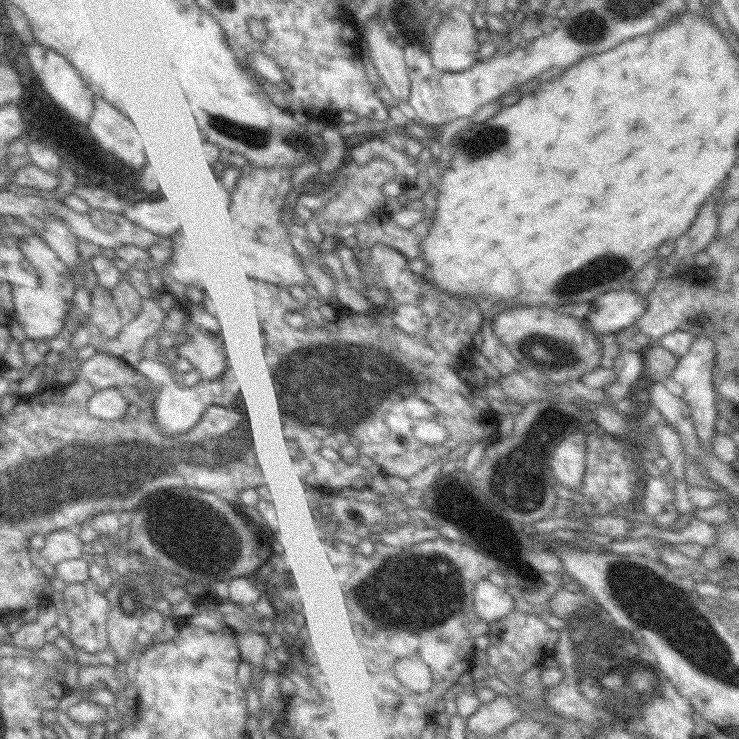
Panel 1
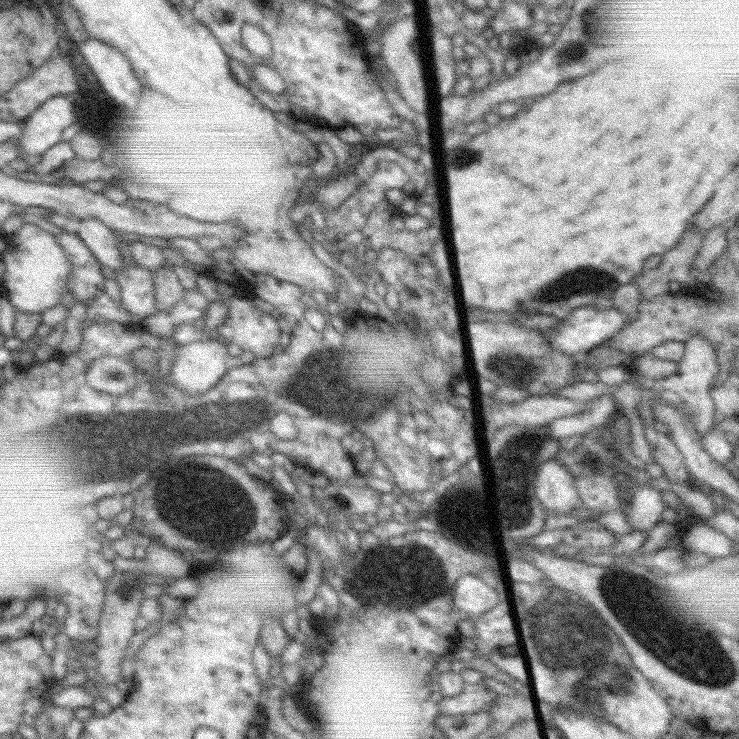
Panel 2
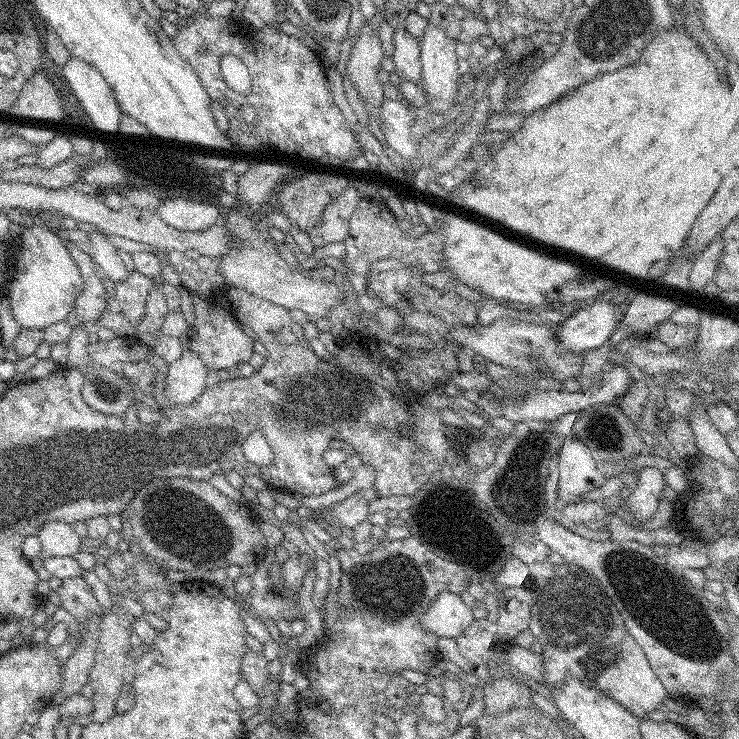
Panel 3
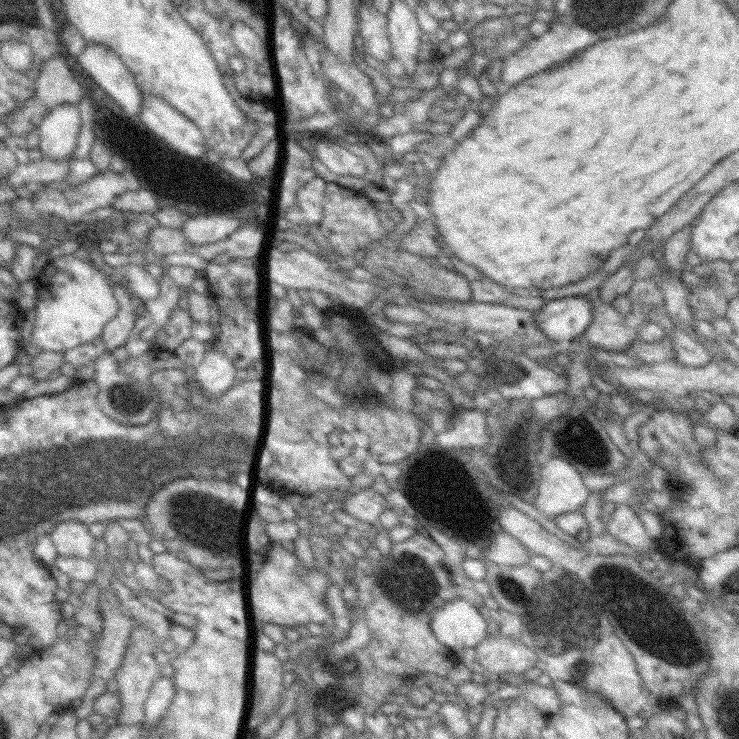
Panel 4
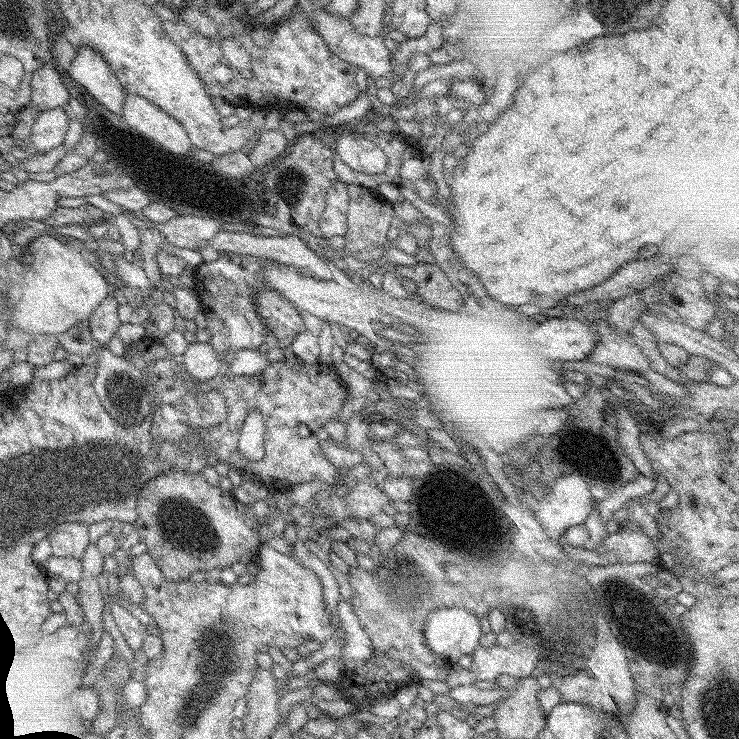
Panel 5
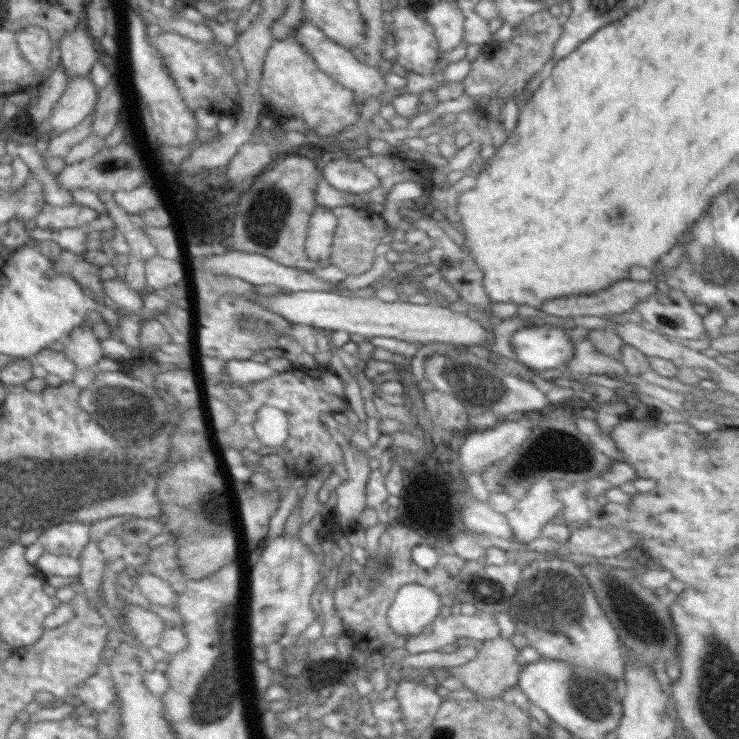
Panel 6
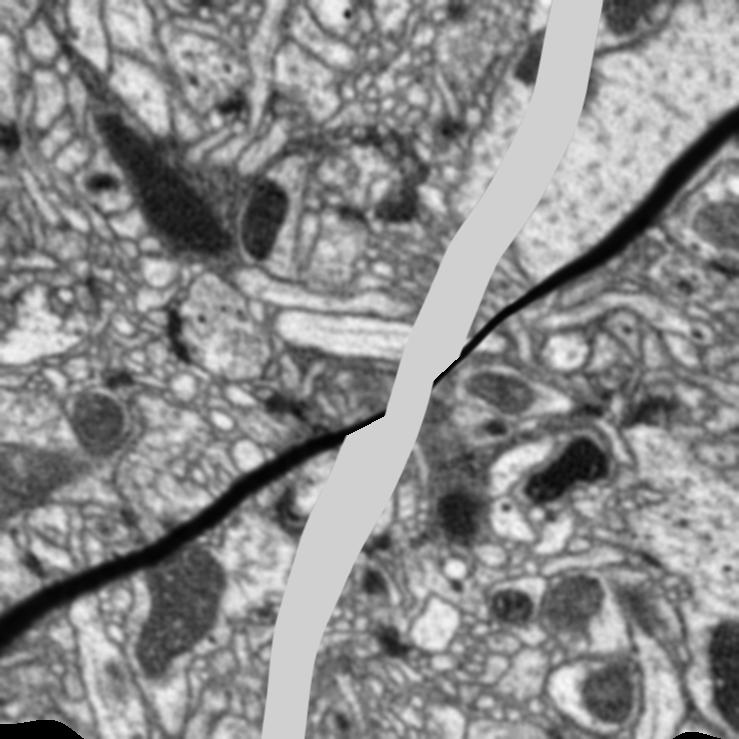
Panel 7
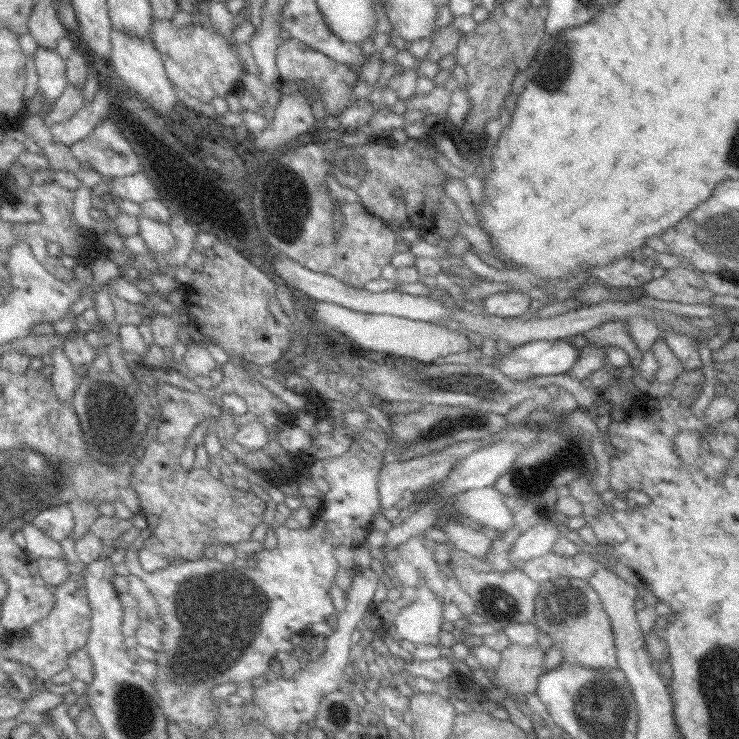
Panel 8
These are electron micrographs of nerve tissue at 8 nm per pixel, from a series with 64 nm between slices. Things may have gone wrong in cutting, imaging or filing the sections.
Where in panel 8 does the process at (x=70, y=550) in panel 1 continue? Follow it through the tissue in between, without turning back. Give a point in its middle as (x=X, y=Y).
(x=57, y=522)

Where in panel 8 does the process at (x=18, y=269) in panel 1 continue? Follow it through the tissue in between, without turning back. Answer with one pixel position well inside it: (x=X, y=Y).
(x=35, y=296)

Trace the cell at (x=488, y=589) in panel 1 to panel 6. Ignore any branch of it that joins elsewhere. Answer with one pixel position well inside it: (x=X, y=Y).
(x=413, y=609)

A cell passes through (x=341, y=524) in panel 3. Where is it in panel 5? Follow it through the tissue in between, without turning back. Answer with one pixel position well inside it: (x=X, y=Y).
(x=364, y=498)

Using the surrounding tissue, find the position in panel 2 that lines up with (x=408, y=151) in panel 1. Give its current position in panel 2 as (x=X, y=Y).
(x=422, y=162)

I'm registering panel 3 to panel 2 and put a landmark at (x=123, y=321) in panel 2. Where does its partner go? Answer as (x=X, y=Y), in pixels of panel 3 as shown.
(x=122, y=335)

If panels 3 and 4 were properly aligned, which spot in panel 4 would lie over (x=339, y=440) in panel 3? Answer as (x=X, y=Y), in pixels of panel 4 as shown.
(x=342, y=437)

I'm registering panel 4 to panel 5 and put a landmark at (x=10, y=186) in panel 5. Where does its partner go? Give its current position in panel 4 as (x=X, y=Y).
(x=27, y=196)

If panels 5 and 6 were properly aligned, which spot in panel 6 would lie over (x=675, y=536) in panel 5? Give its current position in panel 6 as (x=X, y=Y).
(x=663, y=518)

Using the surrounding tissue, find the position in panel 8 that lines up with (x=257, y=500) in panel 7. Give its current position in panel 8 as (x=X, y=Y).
(x=295, y=520)

